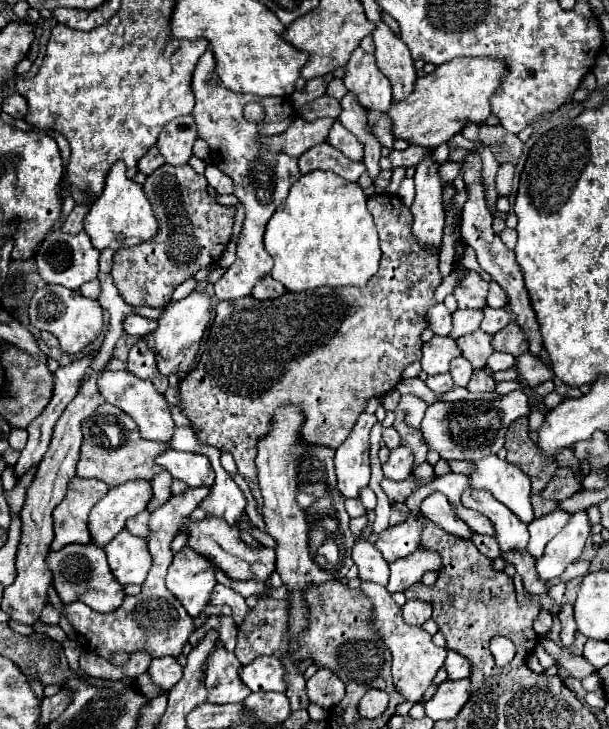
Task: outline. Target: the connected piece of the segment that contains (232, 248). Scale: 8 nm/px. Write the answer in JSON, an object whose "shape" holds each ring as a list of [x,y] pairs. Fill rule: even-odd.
{"shape":[[[238,239],[229,242],[226,250],[223,252],[217,264],[221,265],[224,268],[229,268],[235,262],[237,241]]]}

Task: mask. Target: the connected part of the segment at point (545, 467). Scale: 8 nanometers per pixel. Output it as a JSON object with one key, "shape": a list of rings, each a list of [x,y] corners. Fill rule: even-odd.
{"shape":[[[522,416],[510,424],[504,446],[508,450],[506,460],[510,460],[514,466],[518,466],[532,480],[532,504],[534,504],[536,518],[540,518],[548,512],[554,512],[558,508],[558,500],[542,498],[542,488],[546,488],[546,484],[554,476],[554,472],[558,470],[558,462],[542,460],[542,456],[538,456],[538,446],[530,438],[528,416]]]}

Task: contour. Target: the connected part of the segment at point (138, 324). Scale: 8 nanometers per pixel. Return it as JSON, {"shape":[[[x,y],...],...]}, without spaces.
{"shape":[[[130,314],[124,320],[124,332],[130,334],[130,336],[138,336],[138,338],[148,336],[156,328],[158,328],[156,320],[150,320],[150,318],[144,318],[144,316],[138,316],[138,314]]]}

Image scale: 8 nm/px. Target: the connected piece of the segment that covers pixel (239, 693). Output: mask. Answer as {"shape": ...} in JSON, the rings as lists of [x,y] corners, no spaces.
{"shape":[[[216,648],[208,660],[206,668],[206,688],[210,692],[208,702],[212,704],[230,704],[230,702],[242,702],[246,696],[250,696],[250,688],[242,684],[240,680],[240,660],[234,656],[234,652],[228,652],[224,648]]]}

